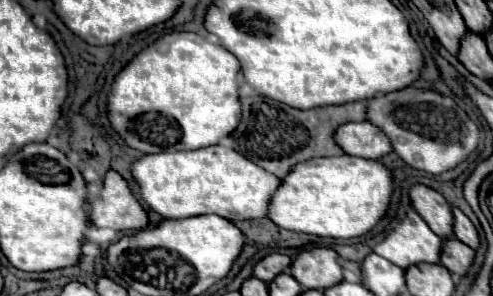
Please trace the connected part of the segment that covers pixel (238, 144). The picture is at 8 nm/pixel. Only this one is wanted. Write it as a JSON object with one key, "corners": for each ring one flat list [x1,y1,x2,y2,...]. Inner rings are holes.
{"corners":[[249,96,241,100,241,122,233,134,229,134,223,144,239,150,245,158,251,158,263,170,283,178,291,166,317,158,317,156,339,156,341,148,333,142,333,132,339,124,345,122,363,122,365,120,365,104,349,102,343,106,319,106,311,110,297,110,283,102]]}

